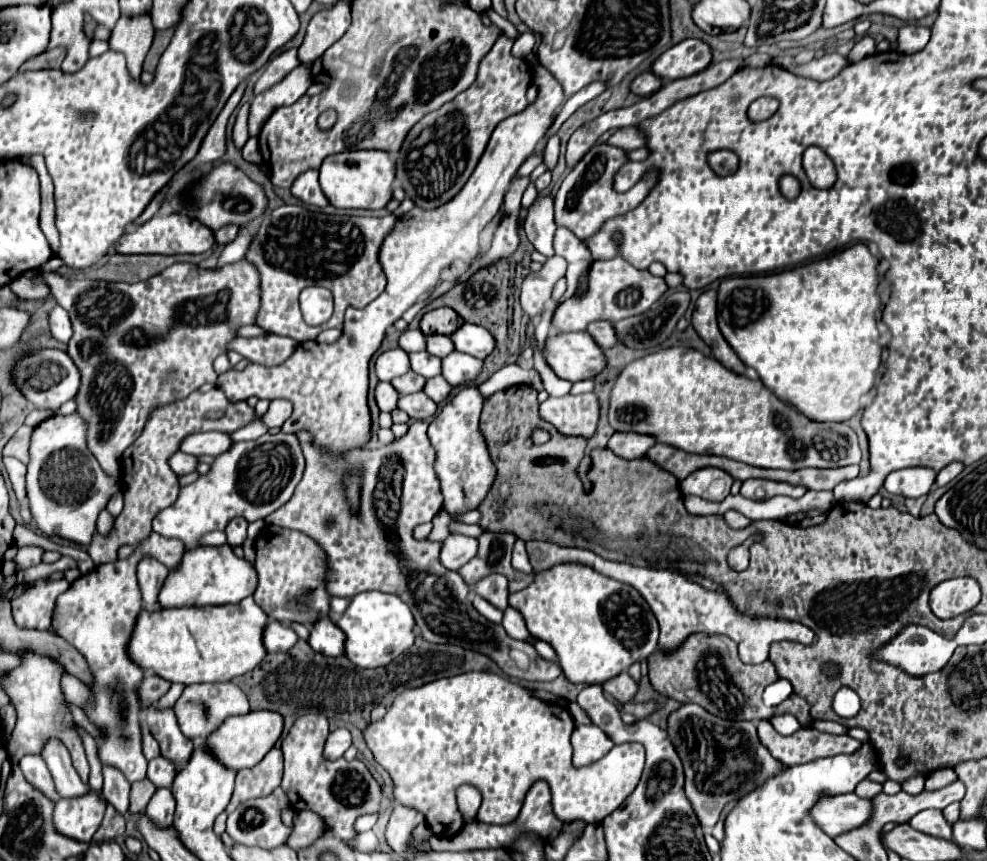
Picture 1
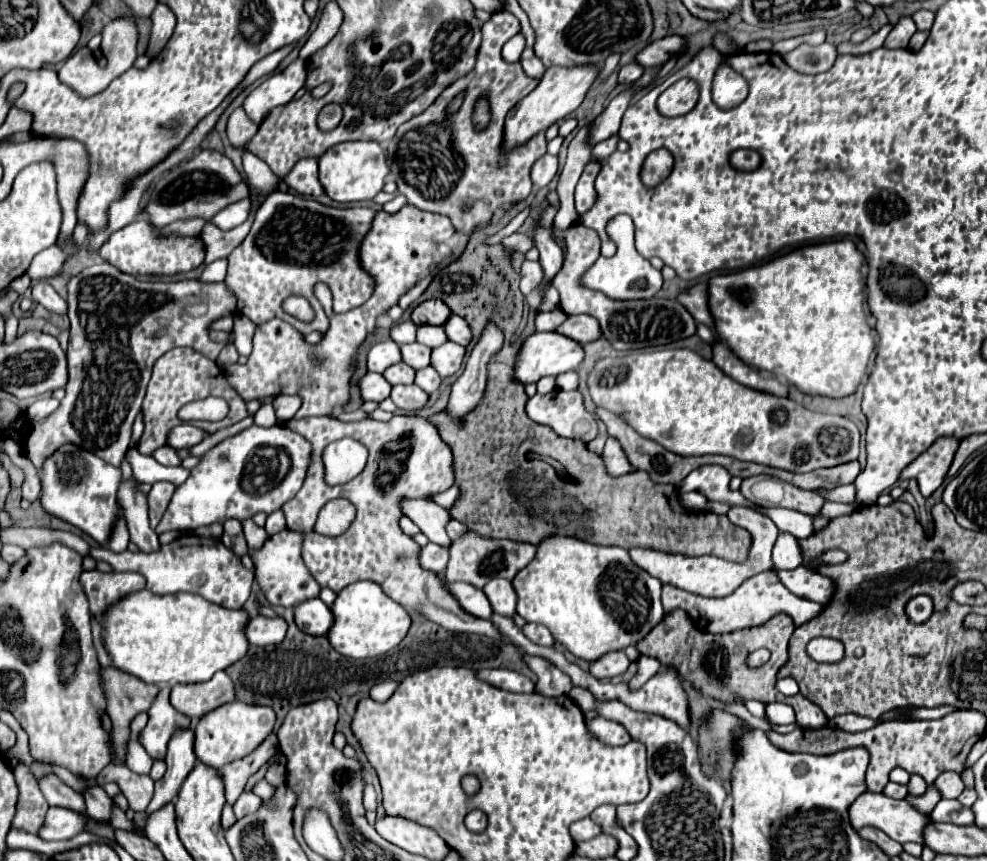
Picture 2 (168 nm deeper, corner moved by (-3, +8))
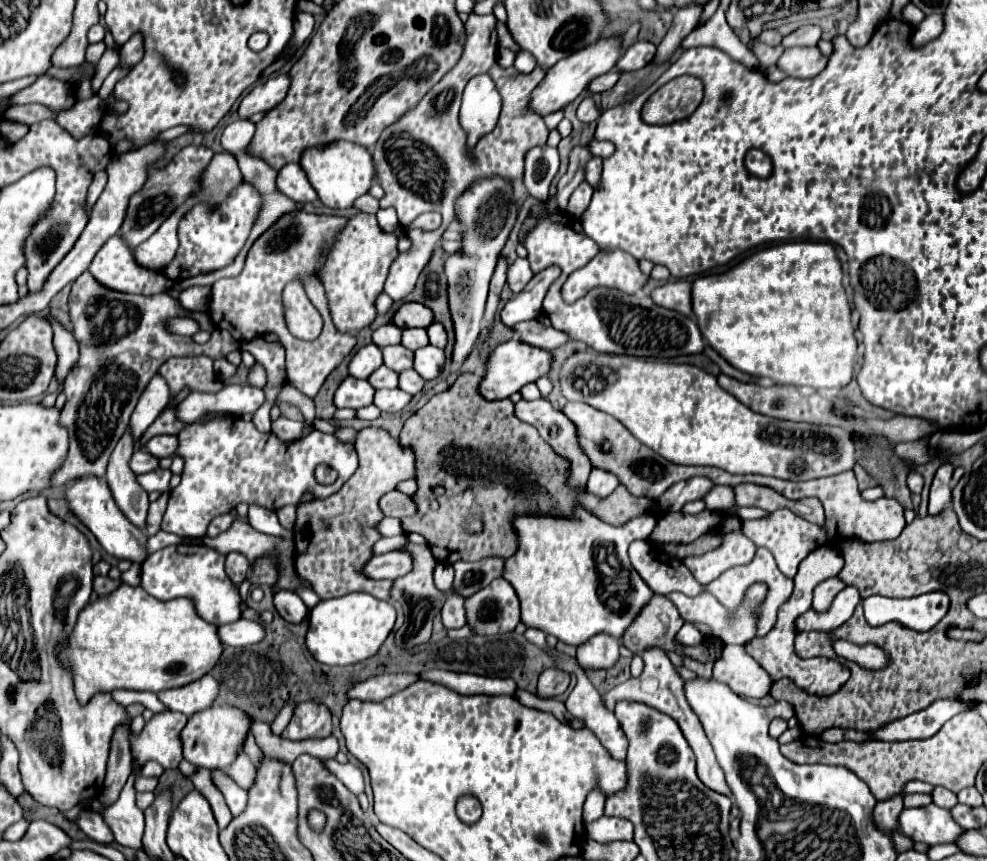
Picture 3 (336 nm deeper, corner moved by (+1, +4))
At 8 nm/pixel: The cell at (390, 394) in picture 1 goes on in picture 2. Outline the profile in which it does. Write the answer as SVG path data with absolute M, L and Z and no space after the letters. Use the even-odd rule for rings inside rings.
M366 373L364 379L360 381L360 389L362 389L362 399L380 403L386 397L390 397L392 385L380 373Z

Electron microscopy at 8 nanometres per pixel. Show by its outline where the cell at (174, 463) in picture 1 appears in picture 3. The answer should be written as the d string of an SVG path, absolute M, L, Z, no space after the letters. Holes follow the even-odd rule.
M136 449L132 459L130 459L130 469L134 475L148 473L152 469L158 469L158 461L152 455L148 455L144 449Z

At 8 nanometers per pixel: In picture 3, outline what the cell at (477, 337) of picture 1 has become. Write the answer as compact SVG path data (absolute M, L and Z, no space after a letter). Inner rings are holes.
M432 323L430 327L426 327L426 333L428 333L430 345L440 347L440 349L446 347L446 331L444 331L442 323Z

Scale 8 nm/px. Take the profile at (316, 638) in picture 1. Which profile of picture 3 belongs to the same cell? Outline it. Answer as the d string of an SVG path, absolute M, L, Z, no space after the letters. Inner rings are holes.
M276 591L274 607L280 613L280 617L290 623L300 623L308 613L308 607L302 603L302 599L294 591Z

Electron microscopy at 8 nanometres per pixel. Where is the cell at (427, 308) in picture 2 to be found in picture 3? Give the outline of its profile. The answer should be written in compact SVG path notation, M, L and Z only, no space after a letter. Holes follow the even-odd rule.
M404 303L400 309L392 315L392 323L400 329L404 327L428 327L432 323L432 311L428 311L420 303Z

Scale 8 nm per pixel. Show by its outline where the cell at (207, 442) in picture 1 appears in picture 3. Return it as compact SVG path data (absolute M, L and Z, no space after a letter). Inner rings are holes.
M158 435L158 437L152 437L142 449L148 451L150 455L154 455L156 459L162 459L162 457L174 455L176 443L178 443L178 439L174 435Z

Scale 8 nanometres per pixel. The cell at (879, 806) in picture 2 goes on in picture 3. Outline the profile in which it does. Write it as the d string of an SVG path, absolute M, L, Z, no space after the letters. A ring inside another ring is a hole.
M934 803L920 809L904 809L900 813L900 831L912 837L912 841L924 841L928 845L956 843L964 833L964 829L952 819L952 813Z

